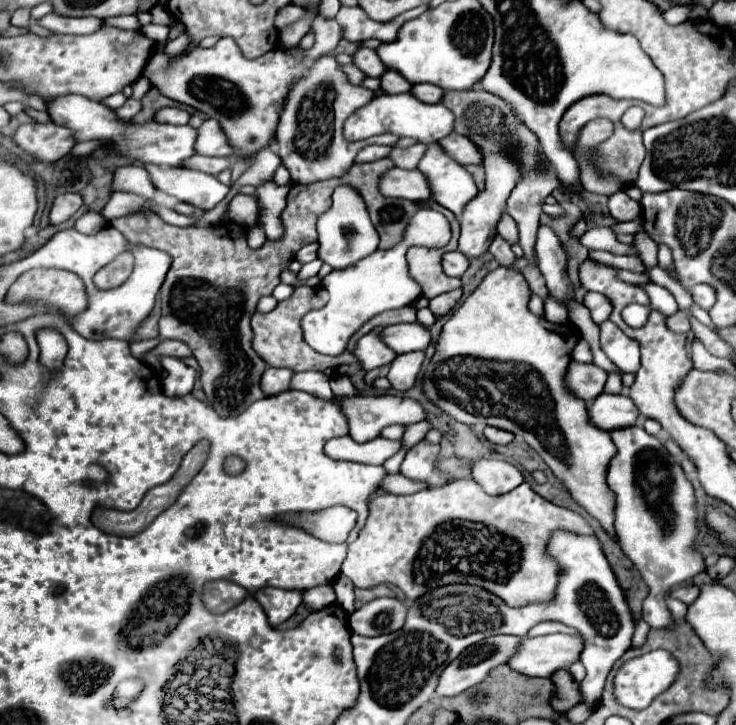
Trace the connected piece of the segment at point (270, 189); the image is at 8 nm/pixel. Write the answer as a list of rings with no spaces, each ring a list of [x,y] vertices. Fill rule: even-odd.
[[[272,180],[258,186],[258,200],[262,202],[260,222],[266,230],[268,240],[278,240],[282,236],[282,224],[278,220],[280,210],[286,206],[286,194],[290,186],[278,186]]]

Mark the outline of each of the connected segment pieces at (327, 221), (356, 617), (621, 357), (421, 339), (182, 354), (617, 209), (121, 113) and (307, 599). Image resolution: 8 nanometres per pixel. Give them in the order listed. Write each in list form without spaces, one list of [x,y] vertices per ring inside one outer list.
[[[346,186],[336,188],[332,208],[318,218],[318,244],[318,258],[332,268],[346,268],[378,248],[378,234],[370,224],[370,216],[366,216],[366,208],[362,208],[362,196],[358,192]]]
[[[376,598],[350,614],[350,628],[360,636],[390,634],[404,626],[406,612],[398,598]]]
[[[614,322],[600,324],[600,346],[604,354],[618,366],[620,372],[638,372],[640,352],[634,340],[630,340]]]
[[[410,322],[388,326],[384,332],[384,340],[396,354],[404,354],[414,350],[426,350],[432,342],[432,336],[430,330],[420,322]]]
[[[164,340],[164,342],[160,342],[152,352],[146,354],[144,362],[150,364],[152,368],[160,368],[160,362],[158,362],[160,356],[186,358],[186,356],[192,356],[192,350],[188,348],[188,344],[182,344],[180,340]]]
[[[618,190],[618,192],[614,192],[614,194],[610,196],[608,206],[610,206],[610,214],[612,214],[612,218],[616,218],[618,222],[634,220],[634,218],[638,218],[640,212],[642,212],[640,204],[634,202],[632,198],[628,198],[626,192],[622,192],[622,190]]]
[[[128,98],[124,106],[120,106],[120,108],[114,110],[114,114],[118,116],[118,120],[122,120],[122,122],[130,122],[130,120],[140,112],[140,108],[142,108],[142,102]]]
[[[326,584],[310,588],[304,592],[304,604],[308,604],[312,610],[322,610],[322,608],[334,604],[334,600],[336,600],[334,590],[328,588]]]

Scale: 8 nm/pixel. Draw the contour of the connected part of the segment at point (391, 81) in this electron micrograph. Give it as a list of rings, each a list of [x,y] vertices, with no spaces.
[[[388,70],[386,76],[382,76],[380,80],[382,80],[382,90],[386,94],[402,94],[402,92],[410,92],[410,88],[412,88],[412,82],[408,82],[396,70]]]

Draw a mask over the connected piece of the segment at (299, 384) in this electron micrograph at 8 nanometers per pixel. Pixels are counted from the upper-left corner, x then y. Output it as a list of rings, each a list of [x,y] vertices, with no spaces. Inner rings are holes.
[[[298,372],[292,378],[292,388],[310,392],[310,394],[314,394],[318,398],[324,398],[324,400],[334,398],[334,394],[330,390],[330,384],[328,384],[328,376],[322,374],[322,372]]]

